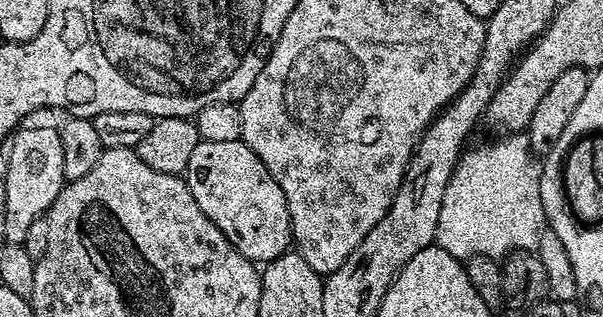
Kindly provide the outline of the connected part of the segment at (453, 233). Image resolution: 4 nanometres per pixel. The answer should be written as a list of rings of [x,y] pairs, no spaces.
[[[522,132],[499,139],[483,146],[471,145],[458,159],[448,188],[444,188],[436,245],[453,258],[465,260],[479,254],[501,259],[511,251],[533,251],[543,232],[540,166],[530,150],[530,141]]]

